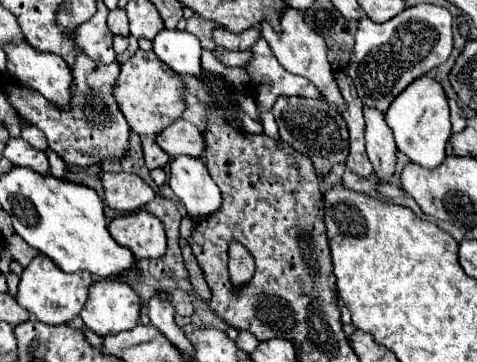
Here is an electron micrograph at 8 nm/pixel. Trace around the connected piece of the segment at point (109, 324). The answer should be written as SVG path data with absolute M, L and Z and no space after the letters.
M96 281L80 317L96 335L116 335L134 329L140 319L140 297L124 281Z

